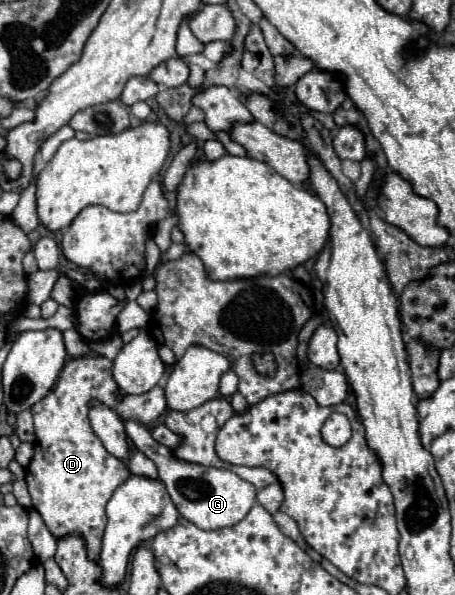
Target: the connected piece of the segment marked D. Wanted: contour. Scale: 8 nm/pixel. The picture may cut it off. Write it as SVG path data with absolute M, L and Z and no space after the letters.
M84 355L70 359L52 391L32 407L36 441L34 457L26 467L26 483L32 497L32 507L42 515L48 531L62 539L66 535L80 535L86 543L88 559L96 561L102 551L102 535L106 529L104 507L116 487L130 475L124 461L114 459L98 435L90 427L90 401L98 399L118 413L120 419L130 419L140 425L156 421L166 411L162 387L152 387L146 395L122 395L114 377L110 375L112 361L100 355Z

